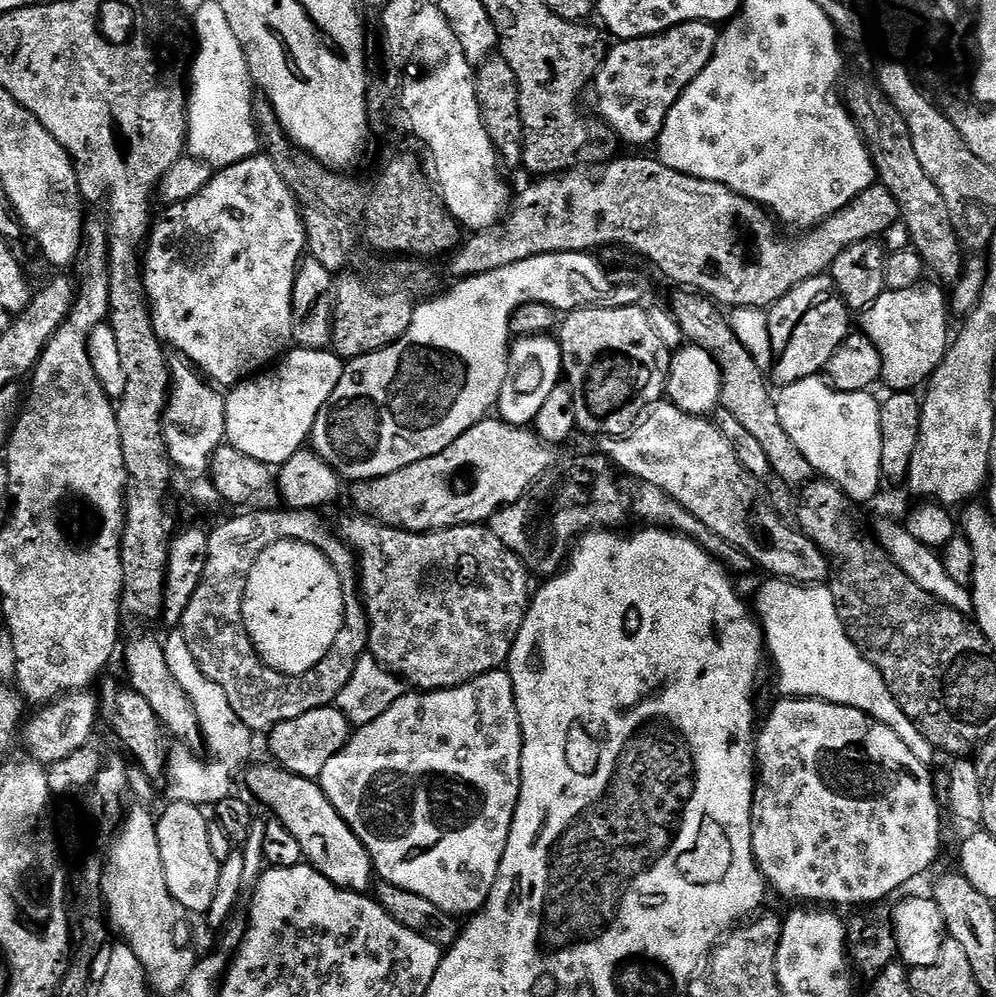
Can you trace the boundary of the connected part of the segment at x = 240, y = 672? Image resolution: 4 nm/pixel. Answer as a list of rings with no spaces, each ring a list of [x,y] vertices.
[[[228,524],[212,530],[209,533],[206,570],[203,571],[202,582],[195,590],[180,625],[180,631],[192,656],[197,660],[200,671],[225,690],[236,716],[256,734],[271,731],[282,722],[290,722],[290,718],[308,712],[308,703],[312,710],[328,707],[325,700],[334,704],[341,688],[353,678],[353,669],[362,656],[362,646],[368,642],[368,614],[364,611],[361,597],[356,594],[345,595],[342,636],[345,641],[348,639],[348,644],[339,645],[338,652],[341,652],[341,656],[333,654],[322,658],[322,662],[318,662],[318,666],[314,666],[314,670],[305,676],[286,676],[284,694],[280,694],[282,675],[261,663],[260,657],[253,650],[252,640],[243,628],[244,619],[241,616],[242,602],[247,599],[245,590],[250,570],[269,543],[269,535],[267,537],[254,526],[242,528],[238,524]]]

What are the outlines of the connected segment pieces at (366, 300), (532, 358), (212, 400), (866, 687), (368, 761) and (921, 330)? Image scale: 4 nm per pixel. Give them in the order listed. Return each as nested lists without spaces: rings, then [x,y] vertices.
[[[344,274],[336,280],[336,312],[332,316],[331,347],[341,360],[347,362],[377,352],[395,340],[400,340],[412,321],[413,301],[404,294],[380,297],[371,292],[356,276]]]
[[[551,335],[526,336],[515,341],[510,350],[510,371],[498,401],[499,419],[508,424],[528,426],[535,421],[538,410],[550,398],[550,390],[561,383],[564,356],[560,353],[559,339]]]
[[[176,358],[171,361],[170,367],[172,369],[172,387],[168,393],[168,407],[164,409],[164,440],[168,444],[168,456],[171,458],[173,465],[177,469],[180,468],[187,474],[204,474],[211,469],[212,455],[225,443],[226,440],[226,410],[224,409],[225,397],[219,396],[217,389],[193,365],[189,364],[183,358]]]
[[[780,577],[768,578],[765,581],[752,604],[764,630],[767,651],[771,659],[773,656],[778,664],[778,676],[783,690],[781,693],[795,699],[824,700],[828,704],[845,705],[847,708],[860,709],[868,716],[881,719],[898,733],[907,745],[913,750],[918,750],[923,764],[931,765],[936,749],[928,740],[923,739],[913,723],[906,718],[890,694],[879,670],[865,659],[848,636],[837,612],[836,599],[833,598],[831,587],[824,584],[796,584],[789,580],[781,580]]]
[[[507,671],[487,672],[457,688],[437,688],[435,690],[412,690],[402,695],[381,717],[368,725],[357,727],[348,737],[348,744],[330,762],[318,781],[324,793],[332,799],[332,805],[342,814],[344,821],[354,830],[357,838],[364,843],[372,855],[372,867],[375,875],[388,884],[400,888],[401,893],[409,892],[415,896],[434,902],[444,912],[450,912],[457,918],[468,918],[481,911],[488,903],[494,882],[498,878],[500,863],[508,845],[516,807],[520,801],[520,783],[522,782],[522,750],[524,732],[520,729],[520,716],[516,713],[516,695],[512,689],[512,680]]]
[[[921,282],[919,284],[915,284],[914,286],[910,286],[910,290],[894,290],[893,292],[889,292],[885,290],[872,305],[866,309],[864,309],[862,315],[859,317],[860,324],[859,327],[862,329],[864,335],[869,336],[870,339],[874,342],[874,346],[877,350],[882,354],[882,380],[886,385],[889,384],[889,389],[892,392],[911,392],[913,390],[919,389],[920,387],[927,385],[928,381],[931,380],[932,375],[936,373],[938,370],[938,366],[940,363],[944,361],[944,356],[948,353],[948,345],[950,343],[950,335],[948,336],[948,320],[950,321],[950,304],[946,299],[946,292],[943,287],[939,283],[933,282],[934,284],[928,284],[929,282]]]

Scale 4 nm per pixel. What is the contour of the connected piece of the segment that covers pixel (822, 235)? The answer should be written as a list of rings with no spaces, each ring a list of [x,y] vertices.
[[[628,156],[625,160],[621,158],[613,158],[605,163],[595,166],[581,166],[571,169],[567,172],[561,172],[559,176],[546,176],[537,179],[536,184],[532,184],[524,193],[515,197],[514,203],[511,205],[510,214],[505,215],[500,223],[495,224],[492,228],[485,228],[484,231],[478,232],[468,237],[460,244],[454,252],[451,253],[448,268],[453,272],[453,277],[463,278],[465,276],[477,276],[478,274],[486,274],[492,270],[498,270],[504,266],[510,266],[514,262],[522,262],[526,258],[534,258],[542,254],[554,254],[555,252],[586,252],[591,253],[592,248],[604,248],[607,244],[621,244],[624,248],[629,248],[632,252],[637,252],[640,256],[645,256],[662,275],[668,280],[673,280],[676,284],[685,284],[688,290],[695,290],[697,293],[703,294],[705,297],[711,298],[717,305],[725,306],[729,304],[729,309],[735,308],[756,308],[768,310],[772,305],[778,303],[788,291],[794,290],[799,283],[806,282],[807,279],[813,279],[816,276],[825,275],[831,269],[834,258],[838,258],[838,254],[842,254],[842,250],[846,250],[850,246],[854,246],[854,242],[862,242],[873,238],[883,237],[884,232],[890,229],[890,226],[901,220],[900,208],[897,198],[890,190],[883,187],[879,182],[866,189],[866,191],[856,199],[853,204],[848,205],[835,216],[831,216],[829,220],[825,220],[819,225],[805,240],[796,240],[793,244],[783,244],[780,241],[780,236],[776,233],[778,224],[775,219],[759,204],[753,200],[748,200],[744,196],[740,196],[734,190],[730,190],[725,184],[718,182],[710,182],[702,178],[694,178],[690,174],[682,174],[678,170],[670,170],[670,166],[666,166],[658,158],[652,160],[648,156]]]

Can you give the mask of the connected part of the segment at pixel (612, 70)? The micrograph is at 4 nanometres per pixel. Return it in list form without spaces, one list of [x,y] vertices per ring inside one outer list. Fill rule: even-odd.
[[[695,20],[679,24],[660,32],[657,36],[643,36],[637,40],[621,40],[607,49],[590,84],[590,93],[596,99],[595,115],[612,128],[621,141],[628,144],[655,145],[660,138],[660,131],[680,95],[706,70],[710,58],[715,54],[720,41],[717,25],[708,24],[705,20]]]

